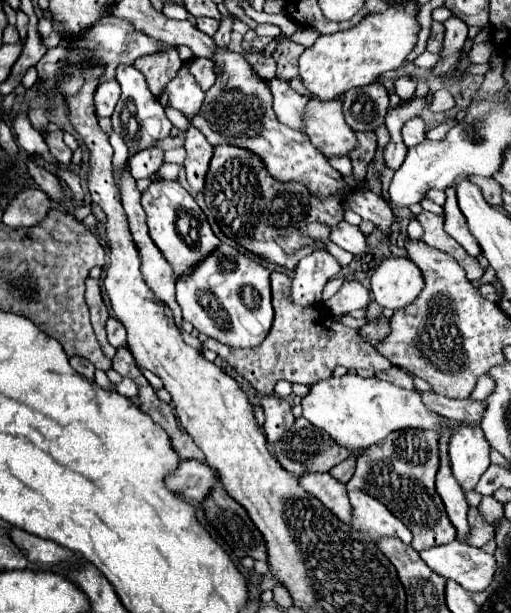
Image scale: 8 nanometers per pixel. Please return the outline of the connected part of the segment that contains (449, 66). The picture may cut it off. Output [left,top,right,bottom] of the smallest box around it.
[432,16,468,76]

